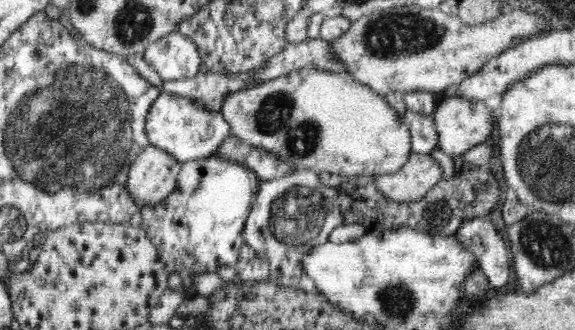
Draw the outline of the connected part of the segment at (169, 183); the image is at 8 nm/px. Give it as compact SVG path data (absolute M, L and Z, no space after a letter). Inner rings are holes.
M151 143L130 162L127 192L137 207L156 207L177 191L180 172L178 160Z

